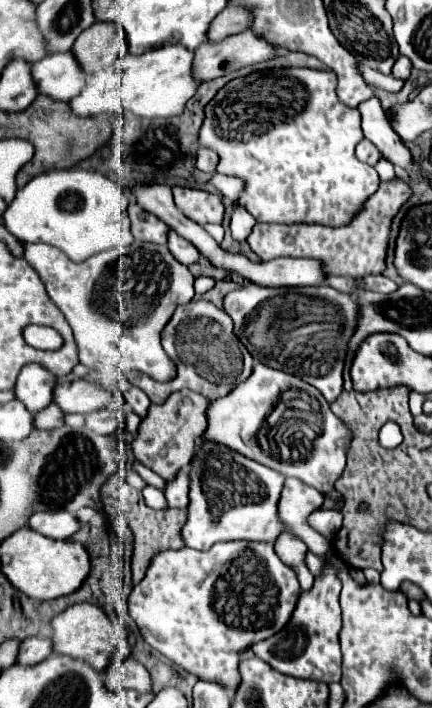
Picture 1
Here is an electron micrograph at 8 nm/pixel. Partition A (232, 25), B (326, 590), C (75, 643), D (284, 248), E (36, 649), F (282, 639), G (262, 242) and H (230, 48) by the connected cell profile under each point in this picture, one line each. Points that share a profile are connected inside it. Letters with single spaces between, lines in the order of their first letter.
A
B F
C
D G
E
H

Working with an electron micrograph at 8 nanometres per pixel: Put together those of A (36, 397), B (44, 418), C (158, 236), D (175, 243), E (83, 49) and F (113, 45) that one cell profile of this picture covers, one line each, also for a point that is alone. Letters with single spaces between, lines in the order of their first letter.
A
B
C
D
E F

